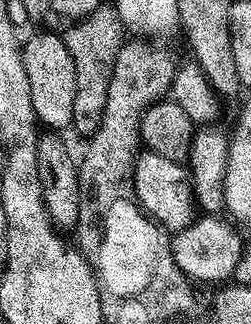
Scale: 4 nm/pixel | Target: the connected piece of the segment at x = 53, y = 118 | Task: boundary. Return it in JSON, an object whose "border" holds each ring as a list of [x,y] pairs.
{"border":[[[40,32],[23,41],[22,51],[26,82],[30,82],[30,102],[34,102],[37,121],[48,130],[67,129],[74,114],[74,58],[70,58],[70,50],[66,50],[63,35]]]}

